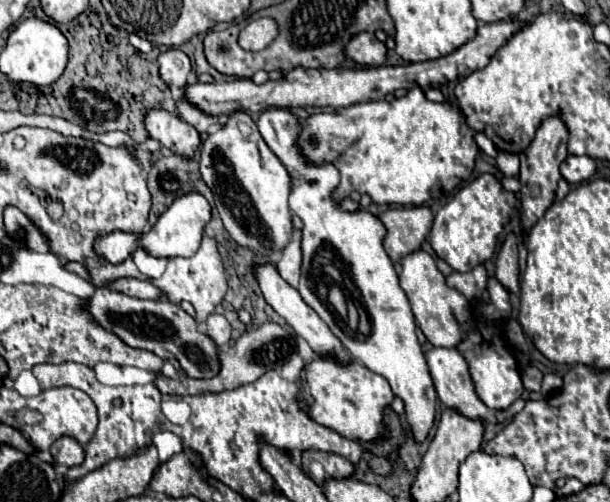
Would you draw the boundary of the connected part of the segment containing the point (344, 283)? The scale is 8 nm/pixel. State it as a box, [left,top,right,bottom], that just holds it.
[257,107,437,441]

